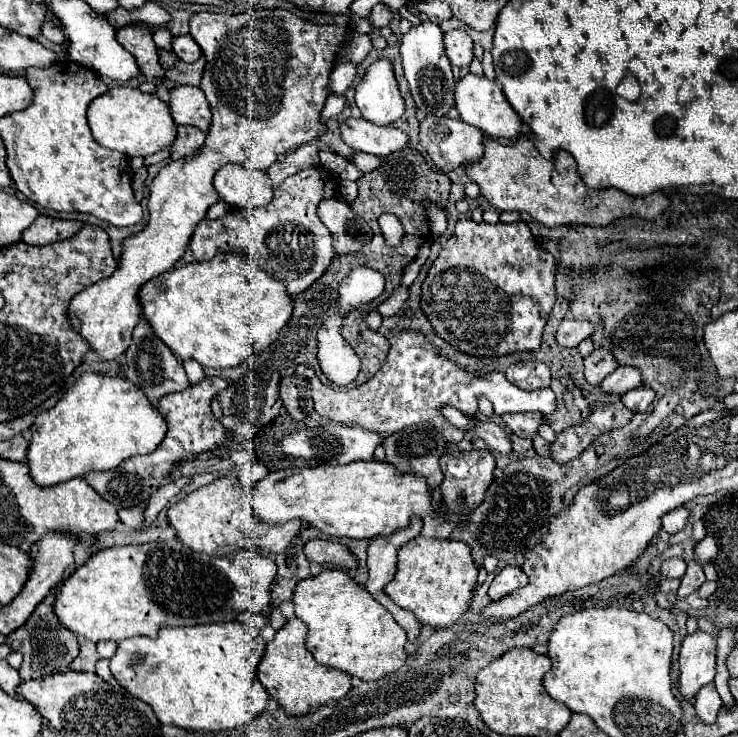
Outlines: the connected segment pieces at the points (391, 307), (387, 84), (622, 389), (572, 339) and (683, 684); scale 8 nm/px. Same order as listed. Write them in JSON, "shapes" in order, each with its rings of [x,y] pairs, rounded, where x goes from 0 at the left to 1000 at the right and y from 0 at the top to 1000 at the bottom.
{"shapes":[[[[542,388],[542,391],[537,391],[534,399],[528,399],[528,402],[512,415],[512,423],[515,423],[520,431],[531,429],[531,426],[550,410],[550,404],[553,404],[553,393],[550,393],[547,388]]],[[[509,81],[499,92],[491,114],[482,119],[482,144],[493,163],[512,171],[526,171],[547,155],[547,136],[526,81]]],[[[837,497],[829,510],[821,510],[813,521],[813,526],[818,529],[818,535],[827,535],[827,537],[843,537],[848,535],[851,529],[867,524],[870,516],[867,516],[867,505],[856,497]]],[[[767,431],[759,437],[753,450],[753,464],[764,472],[780,472],[791,459],[802,453],[802,440],[783,437],[778,431]]],[[[957,858],[932,860],[921,879],[919,939],[924,947],[940,947],[943,939],[962,928],[970,915],[970,871]]]]}

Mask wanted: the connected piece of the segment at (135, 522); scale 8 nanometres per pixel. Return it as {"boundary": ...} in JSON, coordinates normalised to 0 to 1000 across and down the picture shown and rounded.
{"boundary":[[[188,687],[171,689],[171,692],[160,692],[160,700],[163,706],[173,714],[173,716],[182,716],[182,719],[190,719],[190,714],[195,711],[195,692]]]}

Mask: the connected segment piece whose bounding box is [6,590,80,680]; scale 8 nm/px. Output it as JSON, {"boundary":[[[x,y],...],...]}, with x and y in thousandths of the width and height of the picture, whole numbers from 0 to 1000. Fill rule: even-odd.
{"boundary":[[[70,801],[43,830],[43,836],[33,844],[33,849],[27,849],[22,858],[11,860],[8,874],[19,882],[27,885],[33,890],[30,904],[27,904],[27,920],[30,923],[51,923],[68,915],[79,915],[79,912],[89,912],[98,901],[98,896],[106,890],[108,879],[106,879],[106,868],[103,863],[98,863],[98,858],[92,858],[89,852],[81,852],[81,847],[76,847],[76,836],[70,836],[70,809],[76,803]]]}

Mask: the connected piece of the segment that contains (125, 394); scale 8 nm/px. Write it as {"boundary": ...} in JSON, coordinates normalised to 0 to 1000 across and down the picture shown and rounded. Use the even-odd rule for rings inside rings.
{"boundary":[[[127,505],[111,507],[103,521],[79,543],[79,548],[57,562],[49,564],[43,583],[43,594],[38,602],[38,635],[43,635],[43,651],[54,662],[68,662],[81,654],[98,651],[98,649],[114,649],[119,640],[141,640],[157,635],[163,627],[187,619],[187,616],[203,616],[217,597],[225,592],[228,578],[222,575],[222,567],[211,559],[195,537],[190,537],[190,526],[173,521],[173,516],[165,513],[149,513]]]}

